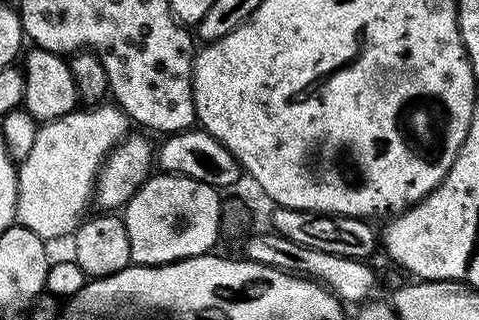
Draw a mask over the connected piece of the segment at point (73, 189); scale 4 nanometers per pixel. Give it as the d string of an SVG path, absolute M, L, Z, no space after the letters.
M92 104L83 110L77 108L72 113L45 122L37 129L34 146L23 162L19 163L16 175L16 222L30 228L40 238L64 238L75 234L76 227L85 217L88 202L93 201L96 175L99 174L105 158L112 153L118 142L123 142L130 130L130 119L115 104Z

